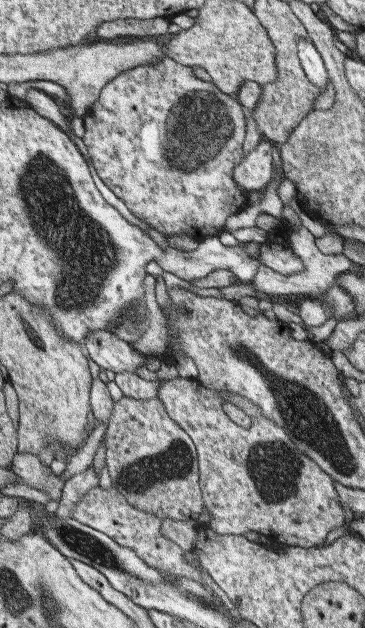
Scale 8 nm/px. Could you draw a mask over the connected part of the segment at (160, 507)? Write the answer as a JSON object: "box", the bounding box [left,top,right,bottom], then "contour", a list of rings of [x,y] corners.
{"box":[105,395,205,521],"contour":[[[126,395],[115,401],[105,432],[106,460],[113,487],[136,507],[157,515],[162,521],[197,520],[205,510],[200,490],[200,462],[197,447],[179,423],[170,417],[166,406],[157,397],[150,400],[130,398]]]}

